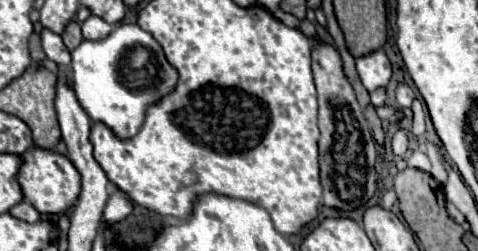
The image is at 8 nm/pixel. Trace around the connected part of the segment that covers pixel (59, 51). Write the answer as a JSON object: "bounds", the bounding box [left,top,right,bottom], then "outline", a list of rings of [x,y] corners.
{"bounds":[41,28,71,66],"outline":[[[43,28],[41,32],[41,44],[43,44],[43,50],[47,54],[49,60],[57,62],[59,66],[69,66],[71,64],[71,52],[67,50],[67,46],[63,44],[61,36],[49,32]]]}

